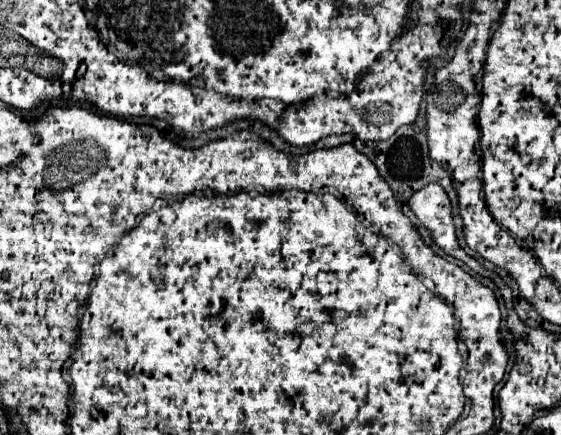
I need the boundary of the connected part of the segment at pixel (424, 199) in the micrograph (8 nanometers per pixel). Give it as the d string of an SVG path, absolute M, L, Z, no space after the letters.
M432 183L428 187L422 187L420 191L416 191L416 195L410 197L408 205L416 213L416 217L430 229L432 239L448 255L454 255L462 259L466 265L476 267L474 259L458 247L458 237L456 237L454 219L452 219L452 205L446 191L440 185Z

